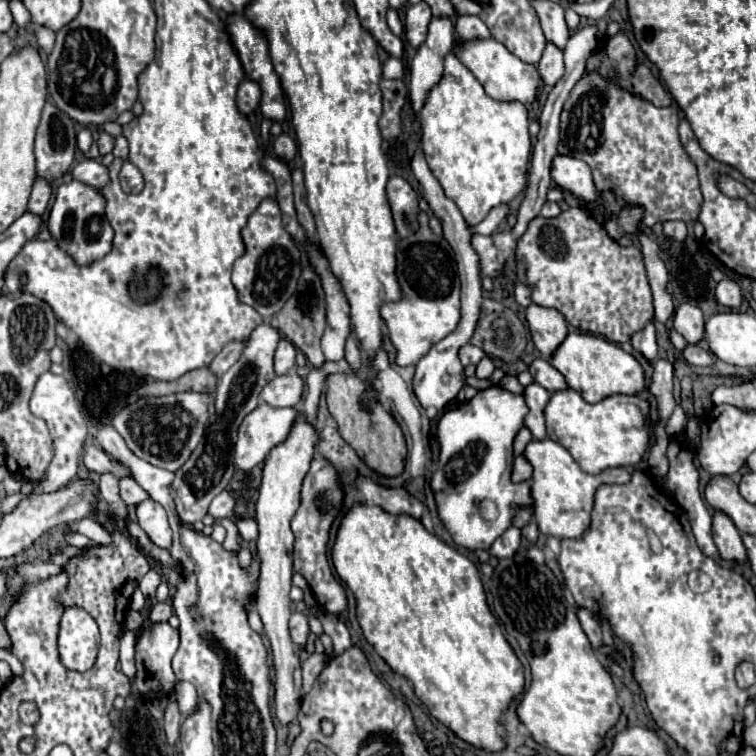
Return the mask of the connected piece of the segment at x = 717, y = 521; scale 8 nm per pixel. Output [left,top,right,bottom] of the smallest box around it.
[713,511,747,563]

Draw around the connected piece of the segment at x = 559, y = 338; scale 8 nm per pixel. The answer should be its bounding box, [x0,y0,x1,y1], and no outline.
[527,303,567,359]

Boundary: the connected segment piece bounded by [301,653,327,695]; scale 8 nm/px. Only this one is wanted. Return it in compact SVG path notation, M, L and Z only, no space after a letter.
M313 653L309 655L307 661L301 663L301 669L303 669L303 687L301 687L301 695L305 695L305 693L311 689L313 681L315 681L317 675L323 671L325 661L327 661L327 657L325 657L323 653Z

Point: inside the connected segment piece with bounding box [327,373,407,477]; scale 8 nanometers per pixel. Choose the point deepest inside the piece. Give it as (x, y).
(373, 434)

